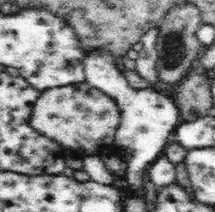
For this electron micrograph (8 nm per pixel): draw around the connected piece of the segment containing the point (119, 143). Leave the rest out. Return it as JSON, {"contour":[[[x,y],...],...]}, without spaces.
{"contour":[[[95,46],[87,50],[84,62],[85,80],[90,85],[116,97],[123,110],[123,121],[113,141],[114,152],[126,160],[128,169],[126,180],[133,192],[144,193],[142,189],[142,171],[163,156],[164,150],[172,138],[173,129],[180,122],[181,114],[175,101],[152,87],[137,90],[130,84],[123,72],[118,70],[114,52],[104,46]]]}

